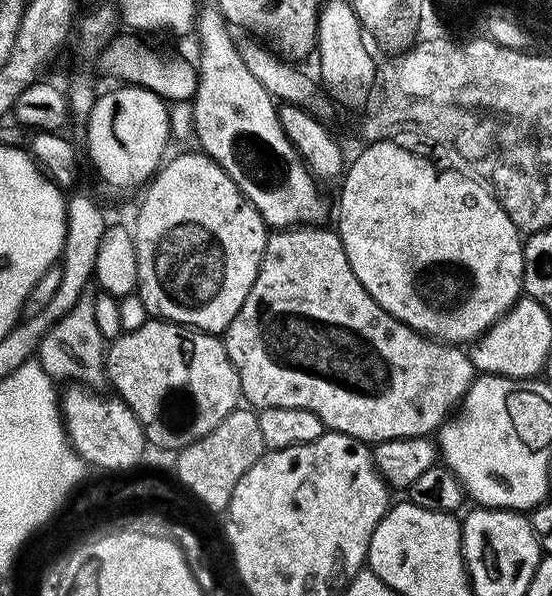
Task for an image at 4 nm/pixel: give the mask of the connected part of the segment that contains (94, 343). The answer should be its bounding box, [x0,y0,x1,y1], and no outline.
[35,297,107,389]

